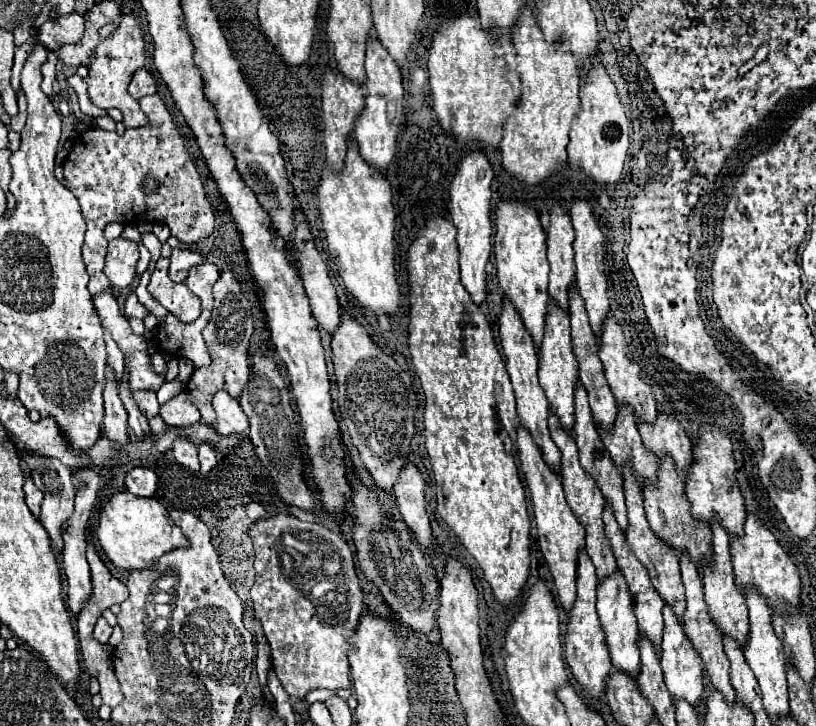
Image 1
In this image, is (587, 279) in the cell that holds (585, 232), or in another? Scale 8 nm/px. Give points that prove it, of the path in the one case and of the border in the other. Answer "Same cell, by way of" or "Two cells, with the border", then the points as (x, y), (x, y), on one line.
Same cell, by way of (580, 247), (583, 271)

